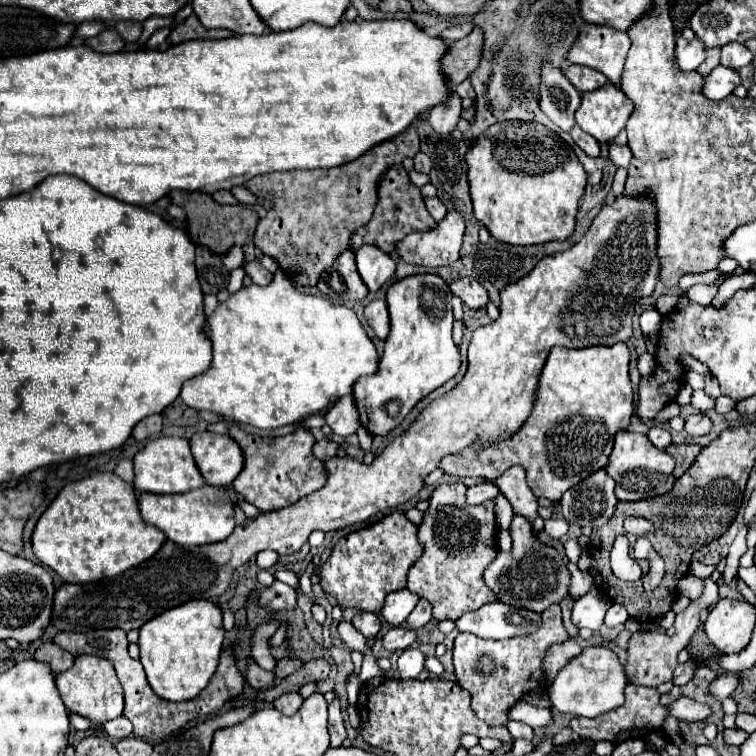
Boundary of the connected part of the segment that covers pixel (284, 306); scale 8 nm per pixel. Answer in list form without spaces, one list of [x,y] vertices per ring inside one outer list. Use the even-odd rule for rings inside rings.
[[[283,269],[277,271],[269,285],[243,287],[221,303],[207,319],[207,331],[213,343],[213,365],[183,385],[183,403],[197,411],[213,411],[265,431],[275,431],[327,409],[343,395],[351,395],[353,385],[361,377],[375,375],[379,369],[377,347],[367,337],[355,311],[335,305],[325,297],[301,293],[291,285]]]

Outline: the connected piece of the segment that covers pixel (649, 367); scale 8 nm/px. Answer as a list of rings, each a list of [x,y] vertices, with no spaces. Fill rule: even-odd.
[[[645,351],[643,355],[639,355],[639,359],[637,359],[637,367],[639,367],[639,373],[641,373],[643,377],[651,375],[653,369],[655,369],[655,359],[653,359],[653,355],[651,355],[649,351]]]

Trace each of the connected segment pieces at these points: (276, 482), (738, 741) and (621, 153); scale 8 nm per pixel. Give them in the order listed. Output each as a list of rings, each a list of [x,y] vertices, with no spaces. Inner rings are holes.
[[[229,427],[227,431],[241,447],[245,455],[245,465],[239,477],[233,481],[233,489],[259,511],[275,511],[283,509],[301,497],[317,491],[327,481],[325,463],[313,455],[315,439],[307,429],[297,429],[285,437],[273,437],[271,441],[261,435],[249,435],[239,427]],[[267,443],[267,453],[265,453]]]
[[[733,727],[733,729],[725,729],[723,731],[723,737],[725,737],[725,743],[727,745],[743,745],[745,743],[745,739],[749,737],[745,731],[741,731],[741,729],[737,729],[737,727]]]
[[[611,143],[611,145],[609,145],[609,157],[611,157],[611,161],[613,161],[617,167],[629,167],[631,151],[629,151],[627,145],[615,145],[615,143]]]

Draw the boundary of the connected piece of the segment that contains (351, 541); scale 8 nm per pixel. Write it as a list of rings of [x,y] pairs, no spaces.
[[[401,511],[349,533],[333,547],[331,557],[319,569],[319,585],[337,599],[341,607],[379,613],[385,595],[401,591],[407,585],[407,571],[419,559],[423,547],[417,541],[417,527]]]

